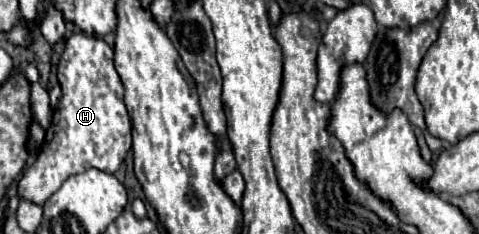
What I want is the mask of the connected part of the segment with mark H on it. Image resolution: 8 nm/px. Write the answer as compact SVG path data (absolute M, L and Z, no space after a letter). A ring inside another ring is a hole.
M78 32L66 40L58 64L62 98L54 110L50 128L36 162L18 180L20 198L44 204L62 182L88 168L114 174L132 146L132 124L124 106L124 88L114 68L114 50L96 36Z

